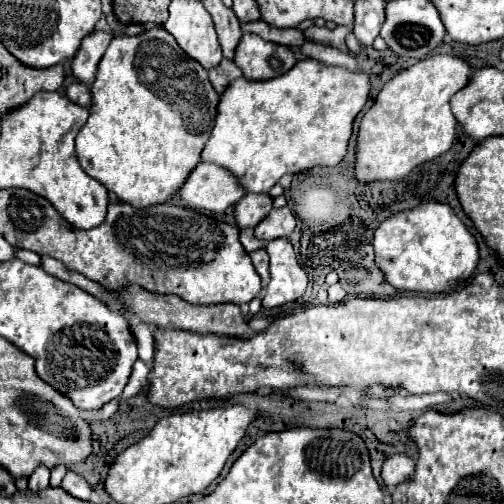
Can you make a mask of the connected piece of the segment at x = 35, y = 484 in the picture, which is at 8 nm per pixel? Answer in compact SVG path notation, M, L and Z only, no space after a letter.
M46 466L36 468L36 472L28 480L30 492L40 492L42 488L48 488L48 478L50 478L50 470Z

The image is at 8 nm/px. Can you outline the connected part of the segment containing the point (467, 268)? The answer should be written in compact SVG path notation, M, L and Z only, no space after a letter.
M424 202L412 210L404 210L386 218L374 232L372 238L374 260L382 270L386 282L394 286L398 292L444 292L450 290L456 282L468 280L478 264L478 246L468 228L460 222L460 218L452 212L448 204L440 202Z

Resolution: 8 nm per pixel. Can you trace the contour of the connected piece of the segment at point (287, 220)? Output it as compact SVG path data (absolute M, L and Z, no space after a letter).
M288 206L284 208L272 208L268 216L254 228L254 236L260 240L274 240L274 238L286 238L296 228L296 216Z

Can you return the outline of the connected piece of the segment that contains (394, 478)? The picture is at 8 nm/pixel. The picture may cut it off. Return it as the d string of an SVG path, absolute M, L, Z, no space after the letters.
M396 454L382 464L382 480L390 488L410 480L412 474L414 474L414 460L410 460L408 456Z

